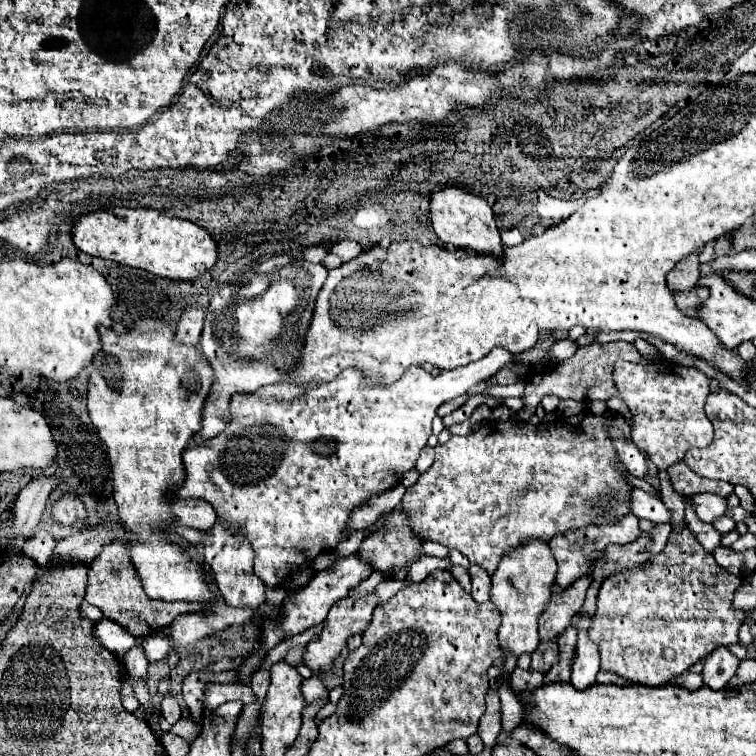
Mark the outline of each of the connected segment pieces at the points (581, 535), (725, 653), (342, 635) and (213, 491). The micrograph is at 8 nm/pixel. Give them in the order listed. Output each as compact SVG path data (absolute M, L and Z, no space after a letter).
M625 515L621 521L613 523L613 525L603 525L603 527L587 527L583 531L567 531L563 535L555 535L555 539L549 541L551 553L557 559L559 571L557 571L557 587L561 591L565 591L573 581L585 577L591 573L593 569L593 557L597 557L609 543L617 543L617 545L625 545L631 543L639 537L639 527L637 527L637 517L635 515Z
M719 647L705 659L703 665L705 685L713 689L725 689L731 681L731 675L737 673L739 659L727 647Z
M371 591L365 597L345 597L339 599L337 603L333 603L333 607L329 609L327 619L323 621L323 631L319 635L315 635L309 645L307 645L307 653L303 655L303 663L307 667L311 667L315 673L317 671L329 671L335 657L341 653L341 649L345 647L347 639L355 633L363 633L367 629L367 623L371 623L371 615L373 611L379 607L377 603L377 595L375 591Z
M497 347L487 357L479 359L479 361L475 361L471 365L465 365L465 367L455 367L455 369L449 369L449 371L441 371L437 377L423 371L421 367L409 367L391 385L377 385L375 381L371 381L367 375L363 375L357 369L345 369L333 381L329 381L325 385L309 383L309 389L307 389L307 383L295 385L291 381L283 381L283 383L261 387L261 389L257 389L253 393L237 393L237 395L231 397L231 403L229 403L231 419L229 419L225 431L221 431L219 435L207 439L203 443L203 447L195 445L195 447L187 447L183 451L183 463L185 463L187 479L185 479L185 487L181 487L177 497L197 497L197 499L209 501L215 507L219 519L223 519L235 531L235 537L239 541L249 541L251 543L253 553L255 553L255 575L271 589L285 587L285 583L291 579L291 575L297 573L301 567L309 567L319 553L333 551L333 549L337 549L339 543L347 541L347 537L349 537L347 535L347 525L349 525L349 519L351 519L351 513L353 513L355 507L365 505L373 495L381 495L381 493L393 489L401 481L403 473L407 473L409 469L415 467L415 461L419 459L419 453L427 445L427 439L431 435L431 421L437 415L437 409L445 401L467 393L475 383L493 377L503 365L507 365L511 361L511 357L513 355L509 351L503 351L503 349Z

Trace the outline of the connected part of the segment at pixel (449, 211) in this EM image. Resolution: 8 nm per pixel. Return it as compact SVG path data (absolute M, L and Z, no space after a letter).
M453 187L437 191L431 197L431 223L433 223L437 237L443 243L449 243L453 247L463 247L475 253L483 253L483 255L495 255L495 257L503 255L503 241L495 223L493 209L481 197L469 195Z

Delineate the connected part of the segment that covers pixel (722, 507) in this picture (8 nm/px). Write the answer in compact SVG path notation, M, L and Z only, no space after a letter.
M707 493L693 495L691 501L693 501L697 517L701 521L705 521L705 523L713 523L715 519L723 517L727 513L727 509L729 509L727 507L727 499L723 499L719 495L707 495Z

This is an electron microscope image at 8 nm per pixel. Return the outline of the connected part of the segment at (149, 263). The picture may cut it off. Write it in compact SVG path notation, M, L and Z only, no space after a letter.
M123 209L95 211L79 217L73 225L73 241L87 255L139 267L159 277L191 281L211 271L219 259L213 235L185 219L167 217L155 209Z

